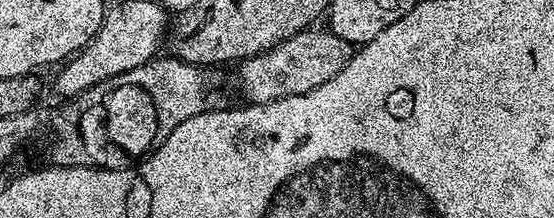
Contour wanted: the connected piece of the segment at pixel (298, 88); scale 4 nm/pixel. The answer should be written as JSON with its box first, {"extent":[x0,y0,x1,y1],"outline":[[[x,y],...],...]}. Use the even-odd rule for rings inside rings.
{"extent":[238,29,353,103],"outline":[[[315,29],[303,30],[289,40],[238,63],[239,86],[248,103],[276,102],[289,96],[308,94],[313,88],[325,84],[325,80],[333,80],[333,76],[337,76],[337,72],[349,64],[353,53],[352,43],[341,40],[341,36],[332,34],[330,29]]]}

